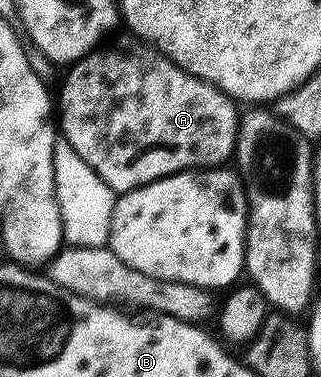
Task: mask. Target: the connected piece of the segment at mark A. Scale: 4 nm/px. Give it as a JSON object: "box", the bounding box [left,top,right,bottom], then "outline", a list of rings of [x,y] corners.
{"box":[56,42,240,193],"outline":[[[141,42],[126,43],[123,47],[99,46],[97,49],[85,55],[83,59],[78,60],[69,68],[66,80],[62,83],[62,92],[56,95],[56,111],[62,114],[62,123],[60,119],[60,135],[65,139],[76,153],[95,171],[103,181],[115,193],[125,193],[135,191],[137,187],[143,187],[145,183],[151,183],[157,179],[163,179],[166,175],[175,175],[177,171],[188,171],[191,169],[209,169],[225,164],[233,156],[234,142],[237,139],[237,121],[240,117],[240,111],[237,111],[235,100],[222,92],[219,87],[214,87],[204,80],[198,79],[195,75],[189,75],[182,67],[178,67],[166,55],[161,55],[153,47]]]}

